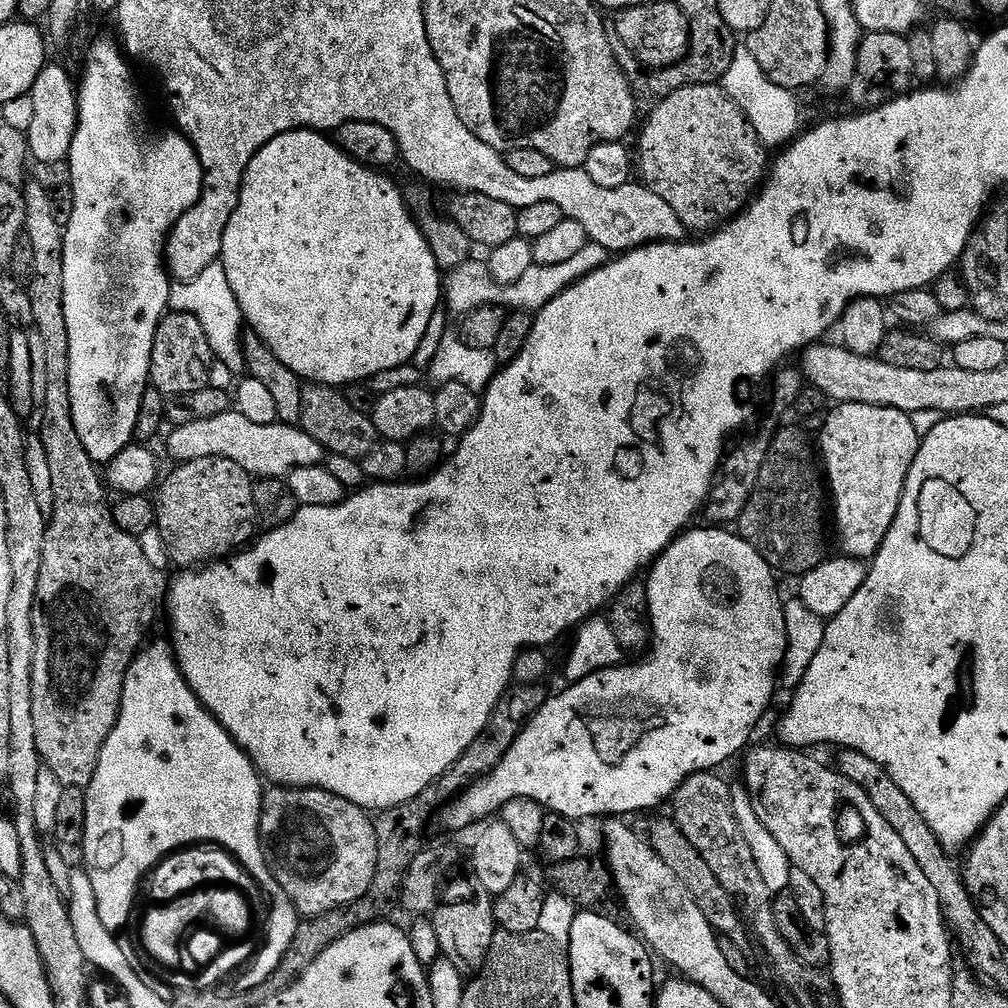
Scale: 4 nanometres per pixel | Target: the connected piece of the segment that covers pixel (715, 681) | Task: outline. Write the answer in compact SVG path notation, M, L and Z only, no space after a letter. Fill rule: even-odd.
M692 526L681 532L672 541L671 546L656 557L647 573L649 576L648 580L646 579L646 587L648 589L648 612L652 615L652 643L647 655L640 658L645 658L645 660L640 660L637 664L625 662L619 668L607 668L601 672L595 672L590 674L590 678L572 682L565 692L560 692L557 696L549 695L544 705L536 711L536 715L524 725L514 746L506 750L506 758L502 758L502 762L498 762L498 766L494 766L492 772L487 772L481 780L475 780L459 796L443 805L444 824L450 831L456 832L459 828L470 827L471 824L479 825L495 817L500 809L506 806L506 802L512 802L514 798L532 800L548 812L556 812L567 820L577 822L588 820L591 816L628 818L631 812L648 812L651 808L658 807L663 800L664 803L671 801L676 791L682 786L682 782L686 782L686 778L699 772L720 770L727 760L734 759L736 755L739 757L753 743L751 742L752 731L759 726L760 719L767 714L768 707L772 704L772 695L776 692L776 680L778 684L784 655L788 649L785 601L780 600L780 592L776 589L777 573L766 562L766 558L762 558L762 554L758 554L758 550L754 550L754 546L750 546L750 542L746 542L743 536L724 526L696 527Z

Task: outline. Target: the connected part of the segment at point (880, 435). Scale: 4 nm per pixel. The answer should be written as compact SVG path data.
M840 404L833 407L827 416L828 421L820 432L820 440L818 436L818 452L822 457L822 472L826 477L831 503L832 500L836 503L836 532L840 535L841 546L844 547L841 548L843 555L868 562L882 546L898 514L898 506L904 497L906 478L920 449L922 437L914 430L914 422L909 413L886 406Z

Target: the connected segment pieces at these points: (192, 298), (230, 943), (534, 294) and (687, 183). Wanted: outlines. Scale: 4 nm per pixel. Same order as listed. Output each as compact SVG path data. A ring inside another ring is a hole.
M211 264L193 280L173 283L170 304L175 311L194 314L194 318L202 322L202 330L206 330L210 350L219 363L221 360L232 372L245 371L246 353L242 339L246 328L244 315L238 306L238 298L234 298L234 290L230 290L230 278L226 278L223 264Z
M171 643L151 644L136 653L126 674L120 717L102 746L94 778L86 789L82 867L90 878L90 886L94 886L94 898L98 898L102 926L106 926L106 930L113 934L120 934L128 924L127 943L131 955L138 964L140 959L139 967L149 977L152 975L154 979L168 984L172 980L172 972L180 972L184 964L188 964L189 970L200 972L202 979L220 980L227 972L242 967L259 950L260 941L266 936L266 930L240 928L234 932L234 924L226 922L226 910L212 908L216 894L266 898L257 879L266 872L264 845L258 842L258 817L262 814L266 788L247 752L243 752L232 741L231 734L203 708L200 699L190 690L186 678L180 673L180 663L176 660ZM183 844L224 844L225 850L236 856L232 857L220 848L184 848L181 852L175 849ZM169 854L172 855L172 864L168 864L168 868L172 868L172 876L164 876L164 880L168 880L168 888L160 888L160 872L155 868L156 863ZM239 864L253 876L244 882L226 882L226 872L230 874ZM147 872L148 881L141 886L136 896L136 883ZM216 922L226 932L206 936L208 926L214 930L218 928Z
M589 242L579 254L574 254L574 258L569 258L567 262L561 262L558 266L533 266L518 278L518 282L513 284L500 285L490 274L487 263L478 262L473 258L468 263L456 268L446 276L446 308L459 314L467 314L476 308L488 305L503 305L512 310L539 310L546 307L548 303L562 290L566 290L571 284L577 284L583 276L590 275L594 270L598 270L608 263L610 253L607 248L600 244Z
M691 84L649 112L644 129L643 124L639 129L638 172L644 175L643 183L670 205L685 229L697 228L704 234L739 216L769 175L770 152L723 87Z

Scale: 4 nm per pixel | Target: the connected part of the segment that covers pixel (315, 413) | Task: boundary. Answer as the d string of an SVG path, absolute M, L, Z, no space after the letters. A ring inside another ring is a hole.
M309 383L302 394L302 418L299 427L314 437L331 455L363 460L378 443L371 415L354 410L339 387Z

